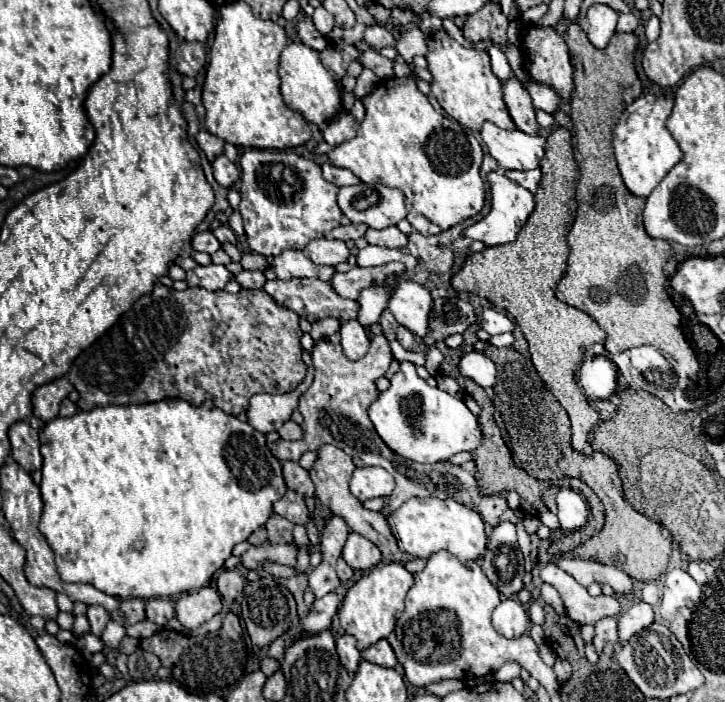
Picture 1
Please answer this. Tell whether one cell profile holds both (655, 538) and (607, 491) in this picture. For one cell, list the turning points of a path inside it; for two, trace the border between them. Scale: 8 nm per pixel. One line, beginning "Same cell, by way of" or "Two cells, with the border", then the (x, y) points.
Same cell, by way of (618, 502)

